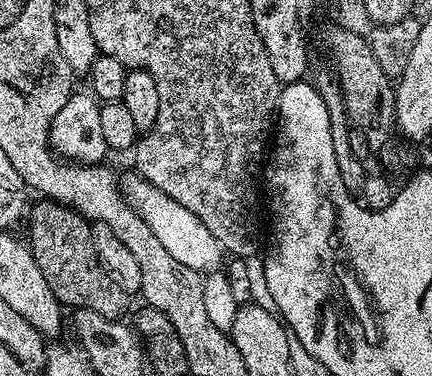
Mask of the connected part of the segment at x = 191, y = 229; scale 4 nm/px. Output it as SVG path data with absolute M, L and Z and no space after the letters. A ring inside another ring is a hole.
M129 170L124 177L121 175L118 187L121 196L124 197L133 212L137 212L142 218L142 222L146 222L146 226L150 226L154 238L158 238L158 242L162 242L162 246L166 246L166 251L173 258L178 258L178 262L182 262L182 266L190 266L195 272L201 274L207 274L221 267L221 241L216 239L216 235L197 216L190 214L186 210L186 206L182 206L179 202L174 202L174 198L162 194L162 190L158 190L158 186L151 184L135 170Z

